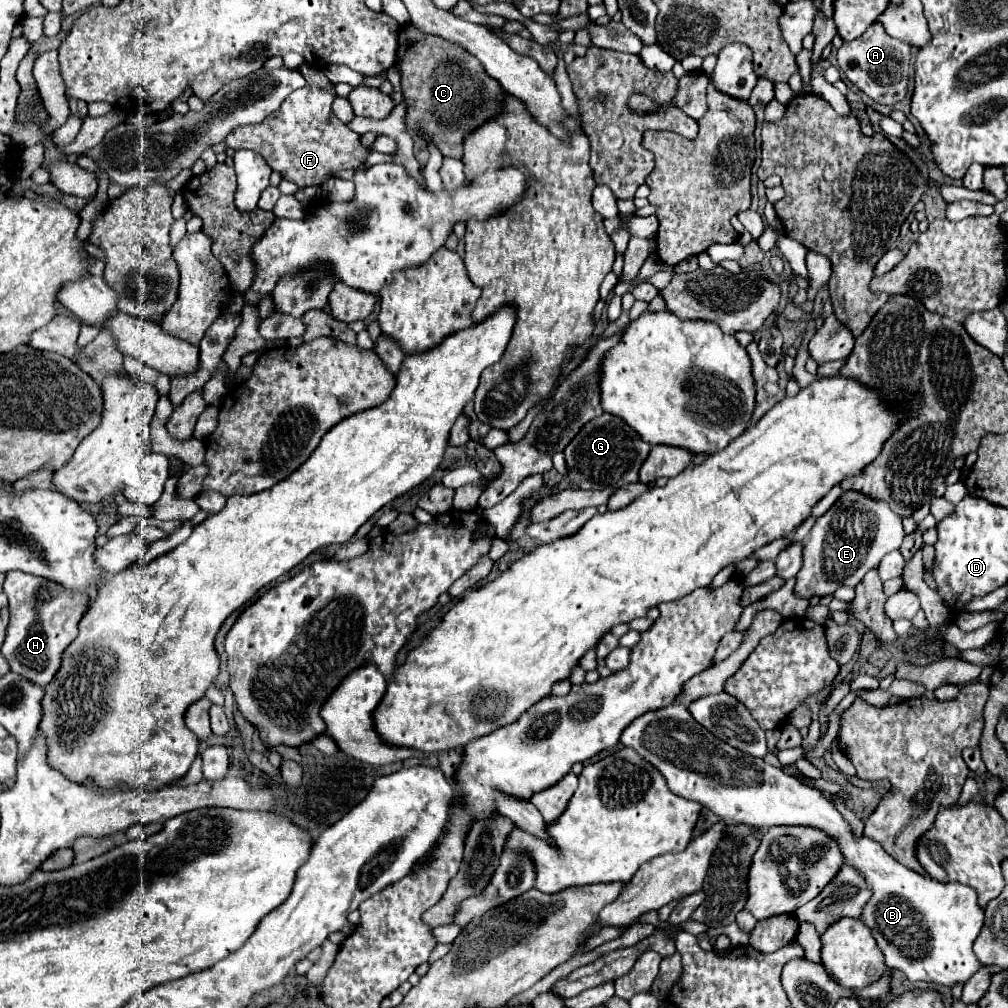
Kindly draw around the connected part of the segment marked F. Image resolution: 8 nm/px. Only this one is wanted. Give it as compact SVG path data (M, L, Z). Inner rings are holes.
M304 85L302 89L296 89L272 115L268 115L262 123L254 123L248 127L236 127L226 139L226 145L234 151L238 149L252 149L260 153L270 169L278 171L284 179L294 181L298 187L316 187L322 185L332 173L342 169L358 169L364 165L368 157L368 149L362 147L360 135L350 131L332 111L332 101L336 99L334 85L330 87L318 87L318 85Z

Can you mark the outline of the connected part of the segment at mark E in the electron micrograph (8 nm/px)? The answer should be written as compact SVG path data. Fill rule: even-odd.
M844 491L838 503L824 513L810 531L810 541L802 551L802 569L796 575L794 593L798 597L826 597L838 587L856 587L864 575L880 563L880 559L900 549L904 539L902 517L896 515L888 503L868 499L856 491Z

